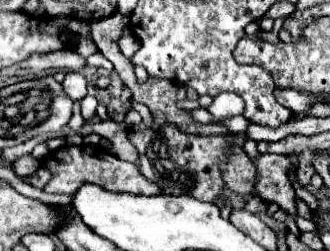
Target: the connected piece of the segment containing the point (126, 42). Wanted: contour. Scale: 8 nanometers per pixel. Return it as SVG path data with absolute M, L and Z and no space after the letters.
M129 28L123 32L123 36L119 40L119 48L127 58L131 58L139 50L139 40L133 36L133 32Z

